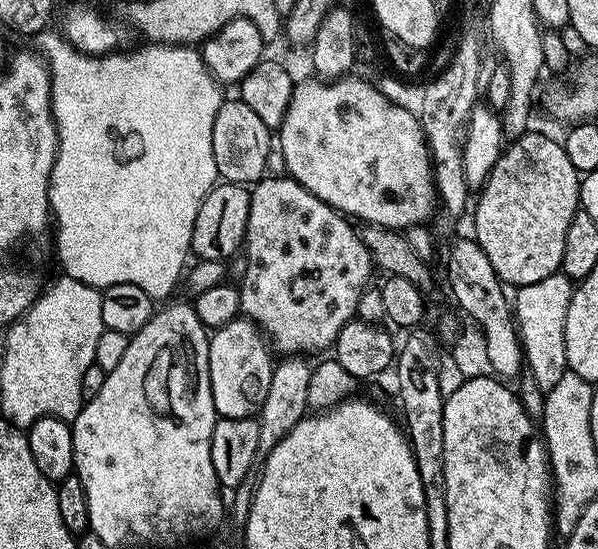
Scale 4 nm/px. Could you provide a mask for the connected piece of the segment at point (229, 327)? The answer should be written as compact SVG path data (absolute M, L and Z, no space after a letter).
M240 315L235 320L225 323L225 327L214 330L210 334L209 343L209 383L213 391L213 407L219 417L225 419L241 419L255 417L265 403L265 395L269 391L269 383L273 379L276 362L271 361L273 350L266 337L252 321Z

